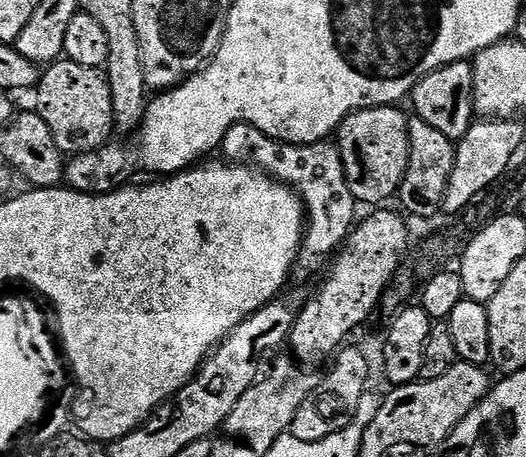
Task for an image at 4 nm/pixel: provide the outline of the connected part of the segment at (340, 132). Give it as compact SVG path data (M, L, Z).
M396 105L387 107L367 107L361 111L355 111L345 117L340 123L340 128L334 133L334 142L340 148L342 165L346 169L346 181L350 185L350 193L356 198L357 204L376 203L372 205L384 205L388 198L399 192L406 165L410 161L410 137L408 136L409 116L400 112Z

